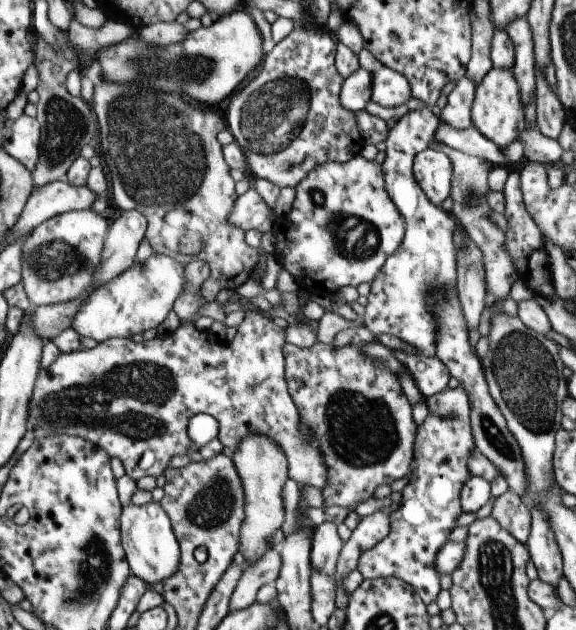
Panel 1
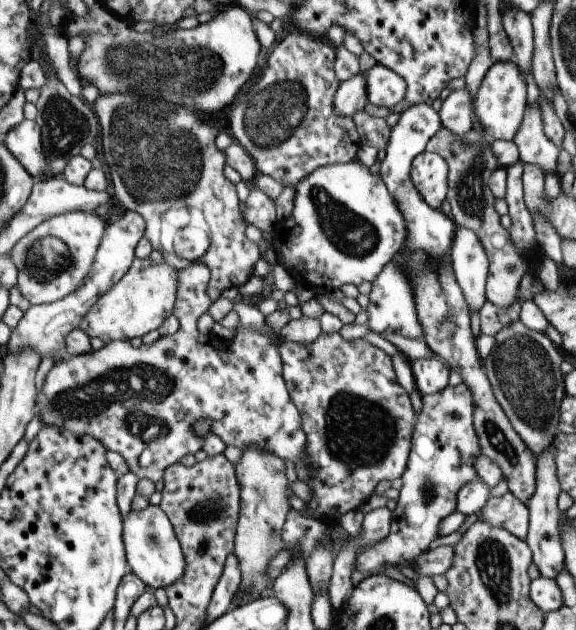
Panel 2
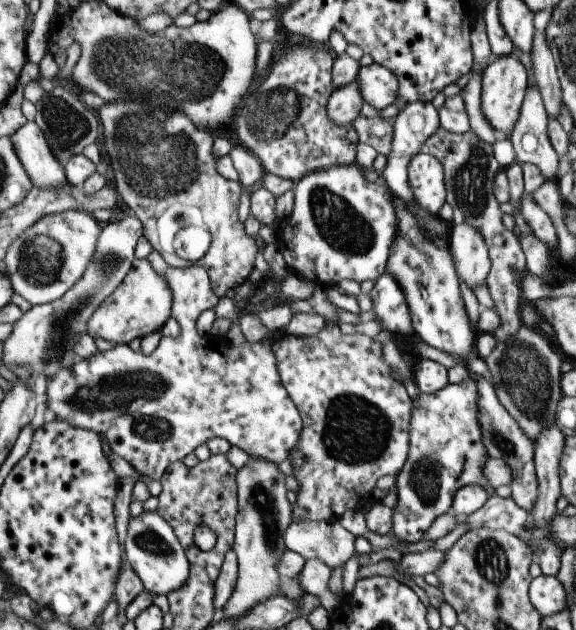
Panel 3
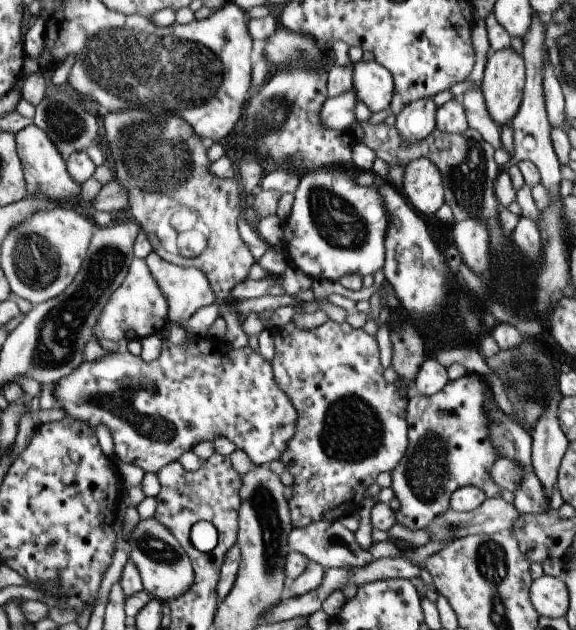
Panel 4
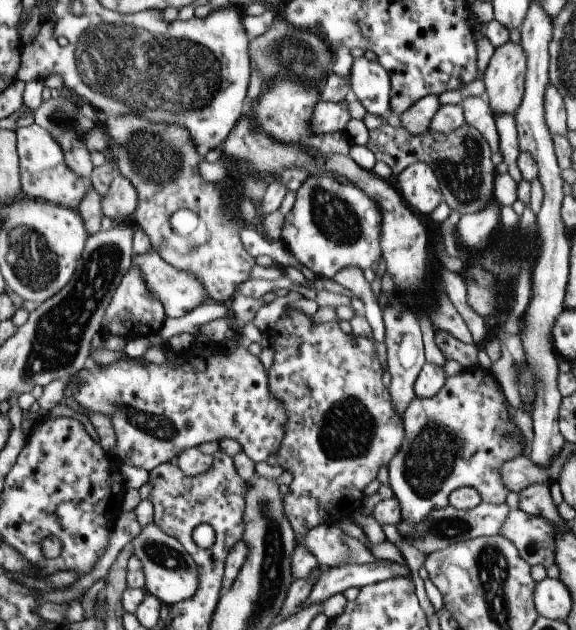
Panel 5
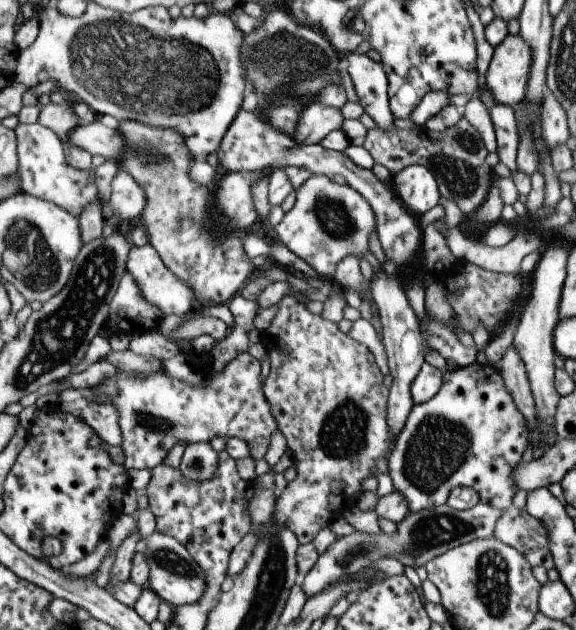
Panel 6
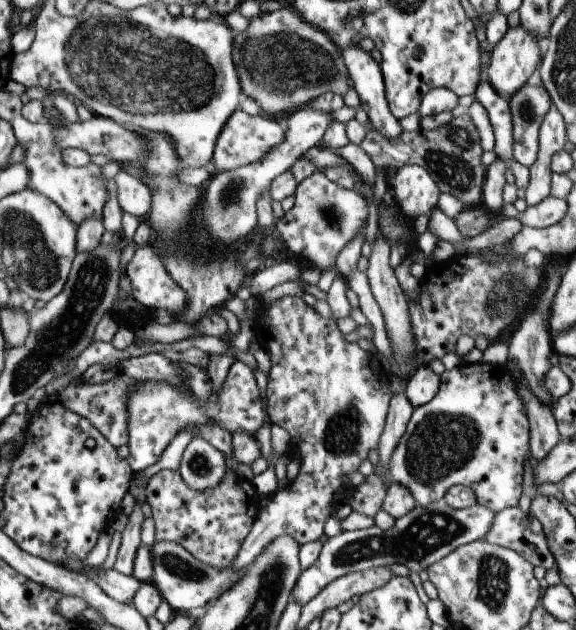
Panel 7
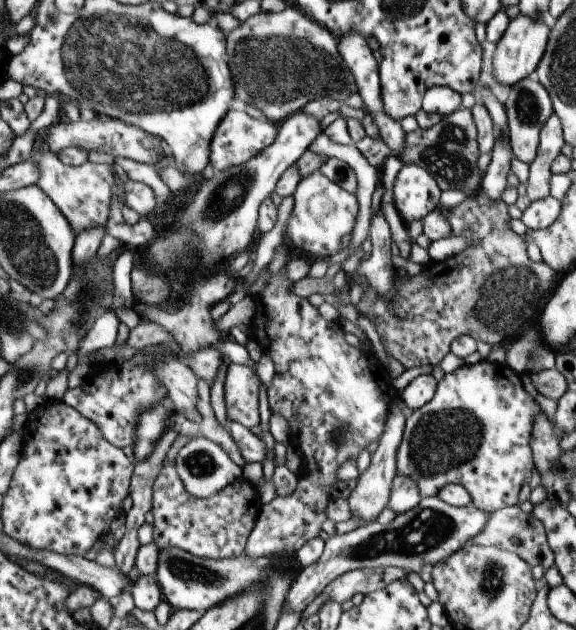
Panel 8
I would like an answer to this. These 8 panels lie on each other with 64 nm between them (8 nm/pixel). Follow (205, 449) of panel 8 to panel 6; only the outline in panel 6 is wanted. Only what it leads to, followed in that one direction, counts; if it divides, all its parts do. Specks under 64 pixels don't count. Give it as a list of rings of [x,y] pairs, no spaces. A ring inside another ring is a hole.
[[[209,442],[187,444],[178,469],[189,482],[211,480],[217,470],[217,452],[209,446]]]

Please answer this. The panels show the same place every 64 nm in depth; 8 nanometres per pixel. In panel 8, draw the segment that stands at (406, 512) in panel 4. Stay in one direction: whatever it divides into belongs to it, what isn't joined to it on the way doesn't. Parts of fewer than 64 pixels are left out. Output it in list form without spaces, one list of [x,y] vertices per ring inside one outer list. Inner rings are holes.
[[[482,360],[473,365],[464,364],[459,366],[459,368],[453,370],[453,372],[444,374],[443,379],[437,384],[433,397],[425,405],[422,405],[419,409],[409,411],[409,414],[405,420],[404,432],[401,441],[396,449],[396,475],[413,480],[421,500],[423,498],[436,497],[438,491],[442,487],[452,483],[455,485],[460,485],[464,490],[467,490],[467,493],[471,498],[470,505],[478,510],[493,513],[494,511],[517,505],[520,487],[524,481],[529,480],[531,468],[533,468],[534,464],[532,462],[532,453],[529,447],[530,433],[533,418],[539,411],[540,407],[534,398],[525,392],[524,388],[522,387],[519,375],[511,370],[511,368],[508,368],[505,362],[495,364]]]

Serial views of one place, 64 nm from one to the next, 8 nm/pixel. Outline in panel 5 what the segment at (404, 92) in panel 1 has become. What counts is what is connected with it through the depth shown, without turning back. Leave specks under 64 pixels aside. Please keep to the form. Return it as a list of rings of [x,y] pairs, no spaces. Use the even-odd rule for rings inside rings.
[[[361,58],[353,59],[349,70],[350,90],[365,112],[382,118],[389,114],[391,85],[387,71],[377,62]]]

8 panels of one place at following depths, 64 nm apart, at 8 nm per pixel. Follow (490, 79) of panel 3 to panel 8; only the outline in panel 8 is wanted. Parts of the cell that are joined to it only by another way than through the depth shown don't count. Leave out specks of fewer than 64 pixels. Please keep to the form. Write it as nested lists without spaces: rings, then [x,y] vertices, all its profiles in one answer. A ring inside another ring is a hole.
[[[520,13],[515,16],[507,26],[505,33],[496,43],[492,53],[492,76],[493,79],[507,88],[519,83],[523,78],[533,76],[538,66],[550,32],[550,22],[546,17],[539,21],[533,21]]]

